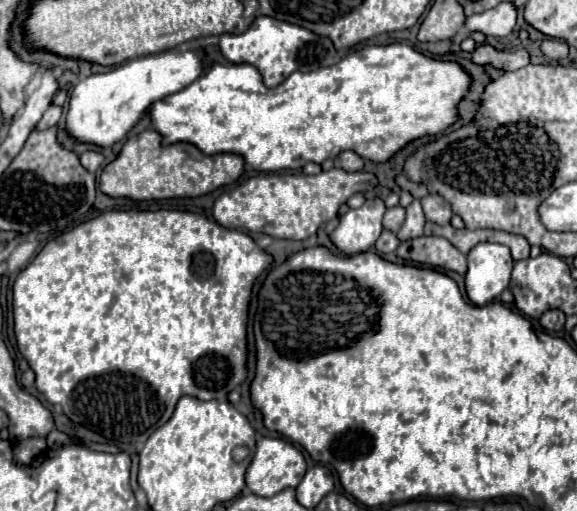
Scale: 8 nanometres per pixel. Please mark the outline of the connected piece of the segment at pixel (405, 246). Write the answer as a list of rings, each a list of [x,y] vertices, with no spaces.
[[[416,237],[398,245],[396,255],[428,267],[440,267],[466,275],[466,255],[442,237]]]

